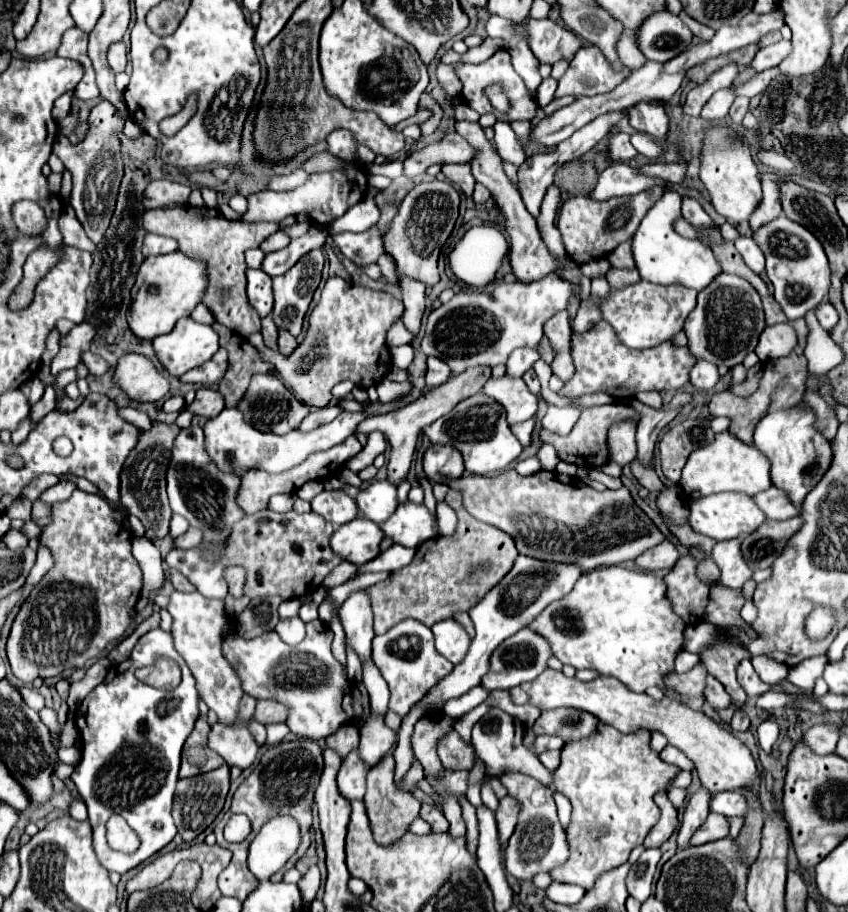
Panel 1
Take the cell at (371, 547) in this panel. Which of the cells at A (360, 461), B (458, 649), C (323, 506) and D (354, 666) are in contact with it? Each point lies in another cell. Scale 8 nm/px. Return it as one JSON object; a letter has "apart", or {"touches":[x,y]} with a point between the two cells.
{"A":"apart","B":"apart","C":{"touches":[348,522]},"D":"apart"}

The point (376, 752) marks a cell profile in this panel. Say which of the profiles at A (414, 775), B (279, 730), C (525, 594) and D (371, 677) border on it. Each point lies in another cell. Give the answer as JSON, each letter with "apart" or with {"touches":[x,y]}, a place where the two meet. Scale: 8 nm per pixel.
{"A":"apart","B":"apart","C":{"touches":[395,743]},"D":{"touches":[377,716]}}

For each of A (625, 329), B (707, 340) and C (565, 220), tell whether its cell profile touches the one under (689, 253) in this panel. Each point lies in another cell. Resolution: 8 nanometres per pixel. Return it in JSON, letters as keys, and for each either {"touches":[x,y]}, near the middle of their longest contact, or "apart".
{"A":{"touches":[670,284]},"B":{"touches":[711,281]},"C":{"touches":[646,214]}}

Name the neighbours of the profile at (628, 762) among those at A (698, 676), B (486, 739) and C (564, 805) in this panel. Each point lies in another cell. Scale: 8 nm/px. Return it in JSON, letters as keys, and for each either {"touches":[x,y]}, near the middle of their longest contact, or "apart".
{"A":"apart","B":{"touches":[552,778]},"C":{"touches":[570,803]}}

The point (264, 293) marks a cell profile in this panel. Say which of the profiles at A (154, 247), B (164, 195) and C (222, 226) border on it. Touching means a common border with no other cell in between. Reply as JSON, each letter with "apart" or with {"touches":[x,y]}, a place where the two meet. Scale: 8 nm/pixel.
{"A":"apart","B":"apart","C":{"touches":[247,296]}}

